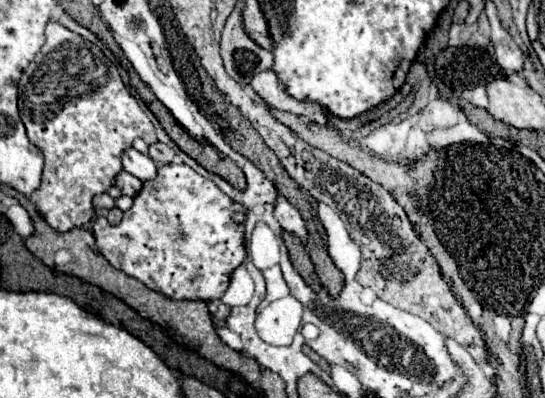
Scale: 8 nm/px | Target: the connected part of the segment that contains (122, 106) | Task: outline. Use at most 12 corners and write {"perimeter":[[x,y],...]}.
{"perimeter":[[48,21],[18,109],[44,155],[30,201],[56,231],[136,137],[158,141],[118,69]]}

